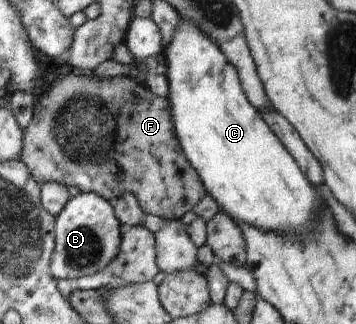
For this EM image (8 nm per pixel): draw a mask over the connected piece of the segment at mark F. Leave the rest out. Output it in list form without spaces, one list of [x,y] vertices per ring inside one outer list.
[[[68,74],[56,78],[35,100],[32,121],[23,129],[20,160],[40,186],[48,182],[78,186],[82,191],[101,195],[108,202],[118,199],[122,193],[130,193],[144,214],[168,220],[180,220],[207,195],[206,187],[180,147],[169,99],[155,95],[145,83],[133,79],[132,74],[114,78]]]

